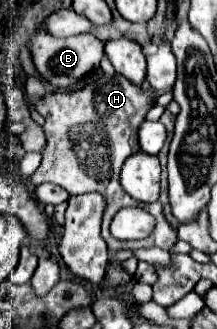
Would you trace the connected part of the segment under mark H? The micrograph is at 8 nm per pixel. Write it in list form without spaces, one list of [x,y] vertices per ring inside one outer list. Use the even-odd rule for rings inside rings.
[[[97,72],[89,82],[83,82],[83,88],[73,90],[69,94],[49,94],[43,100],[35,102],[35,110],[45,118],[45,134],[47,134],[47,148],[43,152],[41,166],[35,170],[31,176],[31,182],[43,184],[51,182],[61,188],[65,188],[71,196],[77,194],[87,194],[87,192],[99,192],[105,196],[105,214],[103,214],[103,238],[109,246],[109,250],[125,250],[125,248],[151,248],[159,246],[163,250],[171,250],[173,244],[177,242],[175,230],[169,226],[169,222],[163,216],[161,202],[153,204],[139,204],[135,202],[129,194],[123,192],[119,184],[119,172],[123,162],[139,152],[139,142],[137,142],[137,130],[139,124],[145,122],[147,110],[155,104],[155,92],[143,92],[141,86],[131,84],[127,78],[115,74],[107,76],[103,72]],[[123,206],[143,206],[149,210],[155,218],[155,232],[145,238],[145,240],[131,240],[131,242],[121,242],[111,236],[109,224],[113,216],[123,208]]]

